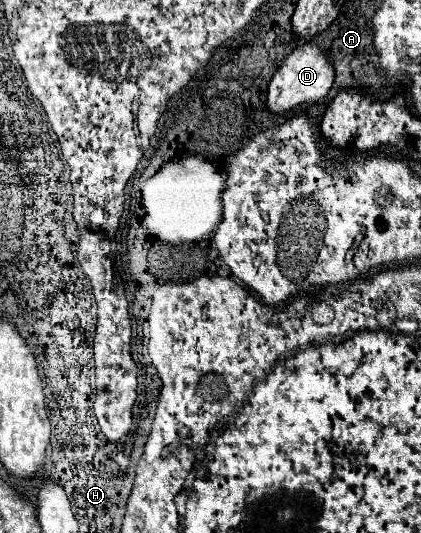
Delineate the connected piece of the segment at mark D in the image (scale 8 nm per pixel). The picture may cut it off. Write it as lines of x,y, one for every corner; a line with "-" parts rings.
316,44
298,46
290,54
286,54
286,58
282,60
280,68
276,70
276,74
268,86
268,108
274,114
282,114
300,104
314,104
328,94
332,84
334,84
332,60

